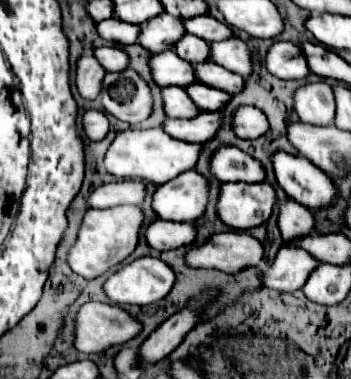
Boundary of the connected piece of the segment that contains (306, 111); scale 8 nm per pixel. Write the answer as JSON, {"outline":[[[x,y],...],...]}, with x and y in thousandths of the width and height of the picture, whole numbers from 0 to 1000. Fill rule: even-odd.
{"outline":[[[926,214],[880,219],[840,245],[840,288],[852,314],[886,330],[943,330],[954,319],[949,224]]]}

